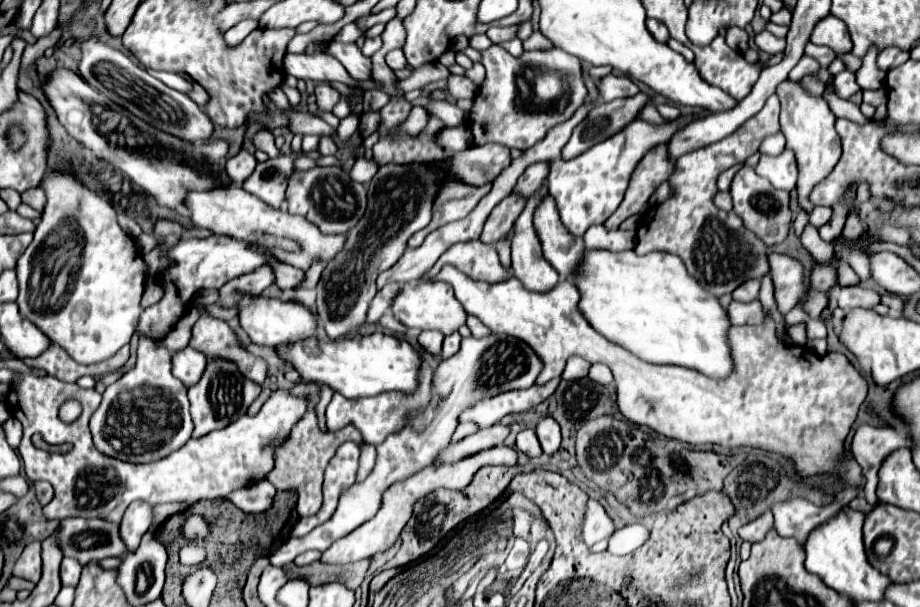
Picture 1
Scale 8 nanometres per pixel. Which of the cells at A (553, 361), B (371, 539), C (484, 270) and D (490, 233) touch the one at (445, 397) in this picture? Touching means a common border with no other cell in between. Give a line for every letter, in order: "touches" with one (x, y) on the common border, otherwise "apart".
A: touches (528, 345)
B: touches (378, 508)
C: apart
D: apart

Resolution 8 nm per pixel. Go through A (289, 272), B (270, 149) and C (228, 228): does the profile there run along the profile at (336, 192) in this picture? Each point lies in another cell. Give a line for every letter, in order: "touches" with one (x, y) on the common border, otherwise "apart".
A: apart
B: apart
C: touches (312, 223)

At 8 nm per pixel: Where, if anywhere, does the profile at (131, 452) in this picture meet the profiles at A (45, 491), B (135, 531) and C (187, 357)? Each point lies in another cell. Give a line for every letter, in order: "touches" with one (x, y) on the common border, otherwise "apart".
A: apart
B: apart
C: touches (175, 375)

